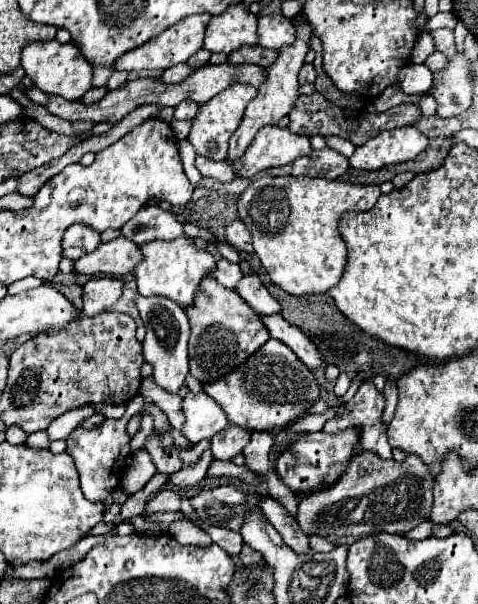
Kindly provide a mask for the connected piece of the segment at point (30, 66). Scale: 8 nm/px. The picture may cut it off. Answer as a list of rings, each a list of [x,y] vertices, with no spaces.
[[[48,40],[48,42],[26,44],[22,52],[22,68],[32,78],[36,88],[40,88],[46,94],[62,96],[66,100],[80,100],[92,88],[92,78],[94,78],[92,66],[72,42],[60,44],[58,40]]]

